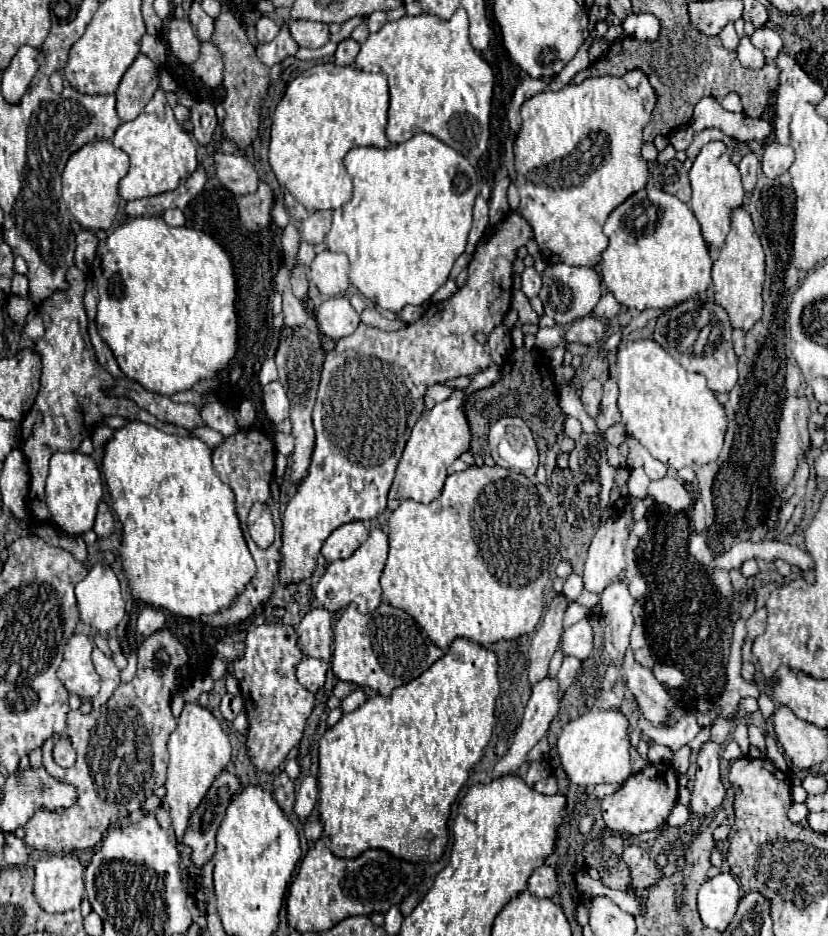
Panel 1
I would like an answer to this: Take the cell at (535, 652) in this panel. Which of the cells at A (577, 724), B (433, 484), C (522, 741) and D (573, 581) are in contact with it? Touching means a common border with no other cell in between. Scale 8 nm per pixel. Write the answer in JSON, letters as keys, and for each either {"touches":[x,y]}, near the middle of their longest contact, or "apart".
{"A":"apart","B":"apart","C":{"touches":[540,680]},"D":{"touches":[565,597]}}

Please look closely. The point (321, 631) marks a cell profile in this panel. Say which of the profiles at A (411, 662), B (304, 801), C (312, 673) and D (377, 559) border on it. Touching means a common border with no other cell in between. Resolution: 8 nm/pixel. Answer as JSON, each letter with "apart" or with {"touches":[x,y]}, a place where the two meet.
{"A":{"touches":[332,640]},"B":"apart","C":{"touches":[317,658]},"D":{"touches":[326,609]}}

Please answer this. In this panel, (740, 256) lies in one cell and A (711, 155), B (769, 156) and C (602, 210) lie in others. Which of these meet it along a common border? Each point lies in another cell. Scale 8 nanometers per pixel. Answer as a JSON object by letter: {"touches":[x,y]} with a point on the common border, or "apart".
{"A":{"touches":[729,228]},"B":"apart","C":"apart"}

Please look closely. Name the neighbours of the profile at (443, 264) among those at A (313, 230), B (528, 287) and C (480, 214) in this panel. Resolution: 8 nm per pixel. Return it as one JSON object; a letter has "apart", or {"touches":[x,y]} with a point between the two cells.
{"A":{"touches":[330,225]},"B":"apart","C":{"touches":[471,223]}}

